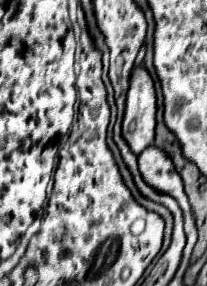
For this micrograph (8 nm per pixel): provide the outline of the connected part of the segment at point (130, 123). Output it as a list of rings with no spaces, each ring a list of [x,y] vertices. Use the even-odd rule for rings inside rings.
[[[144,65],[132,69],[130,89],[126,97],[126,111],[122,121],[122,135],[130,149],[140,155],[154,141],[156,127],[156,89]]]

